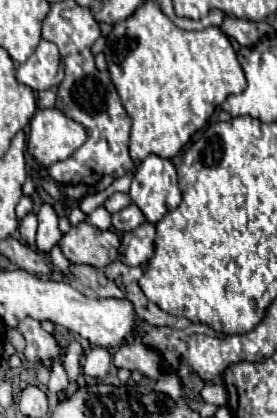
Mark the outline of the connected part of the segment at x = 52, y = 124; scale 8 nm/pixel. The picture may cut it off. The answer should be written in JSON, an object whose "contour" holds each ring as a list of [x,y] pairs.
{"contour":[[[58,108],[36,110],[30,122],[28,152],[46,166],[66,160],[88,140],[86,128]]]}

